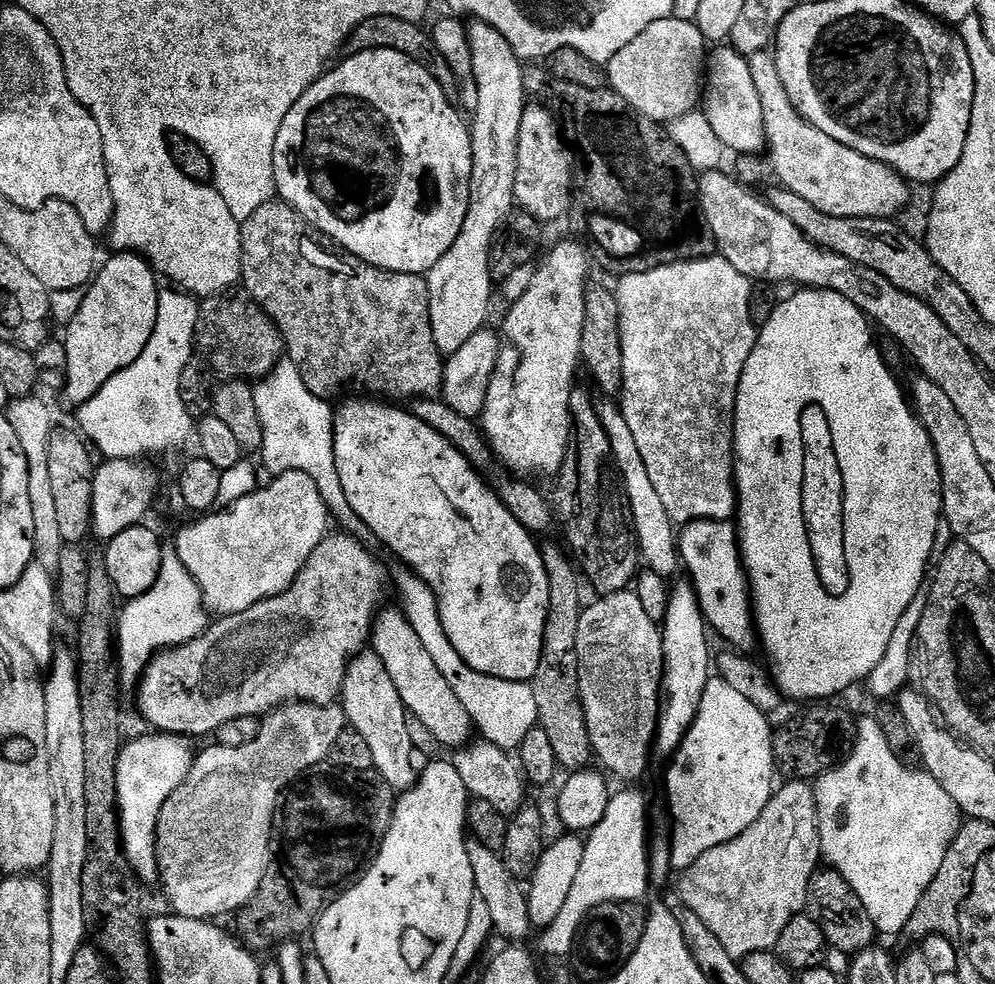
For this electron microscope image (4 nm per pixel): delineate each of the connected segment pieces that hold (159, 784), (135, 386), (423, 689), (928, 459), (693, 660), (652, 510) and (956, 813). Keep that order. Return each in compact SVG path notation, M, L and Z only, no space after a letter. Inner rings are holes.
M148 734L123 745L116 767L118 778L117 809L120 814L120 842L124 857L136 874L137 880L155 881L156 871L156 826L162 806L182 786L192 768L194 751L187 739L171 734Z
M167 290L161 291L160 294L160 301L158 302L158 322L154 326L154 334L150 338L150 342L146 346L146 350L142 350L142 354L131 364L130 366L126 366L126 370L122 370L118 374L114 374L114 378L110 378L110 382L106 382L102 386L102 390L98 390L98 394L94 394L94 398L90 398L85 404L79 405L78 412L80 412L80 425L78 425L79 431L83 433L83 435L86 437L87 443L91 445L93 449L97 453L98 451L101 452L101 457L110 459L110 460L134 460L139 461L141 458L148 458L144 456L152 456L155 454L155 452L164 452L167 450L168 447L171 446L172 443L175 442L175 440L184 440L187 438L188 435L193 435L194 432L194 418L188 413L186 410L186 406L182 406L182 394L180 393L180 379L182 378L182 370L186 370L186 366L190 363L193 363L194 360L194 341L196 338L196 323L198 322L198 314L200 313L200 304L197 303L195 299L191 295L185 294L183 291L180 290L171 290L172 292L167 292Z
M403 611L386 612L372 626L370 648L382 658L382 666L386 666L386 674L390 674L390 682L398 689L398 698L402 698L409 717L420 720L422 726L434 734L437 745L444 747L445 744L451 750L465 747L474 736L471 717L441 671L434 666L434 658L430 658L426 646L418 642L418 634L414 634L414 626L410 626Z
M813 288L811 290L800 290L797 296L792 296L789 300L781 299L777 303L774 314L770 318L770 322L766 322L766 326L759 329L756 345L750 354L750 362L746 362L746 370L742 370L742 382L738 386L738 398L736 399L736 490L738 493L738 531L740 533L740 554L741 556L760 556L758 558L758 566L766 566L766 574L762 584L778 584L776 596L752 596L752 606L754 609L754 623L758 633L759 643L762 645L762 652L768 655L768 660L772 663L770 666L770 675L775 685L781 693L789 701L799 702L828 702L839 692L844 692L847 688L852 688L856 683L867 681L871 672L878 662L881 662L886 654L886 648L890 645L890 638L894 635L894 630L898 626L899 619L902 614L906 613L906 608L910 606L916 595L925 587L926 576L924 580L924 571L928 568L928 559L932 556L932 551L936 548L936 535L940 532L940 524L942 528L942 513L944 510L944 499L940 493L940 467L938 466L938 454L934 442L930 438L930 434L920 423L913 405L910 403L909 397L900 389L898 381L892 377L893 369L890 367L885 353L880 353L878 345L872 341L873 329L870 327L870 321L864 313L858 310L858 306L854 306L854 302L850 302L846 298L842 298L842 294L830 292L822 288Z
M683 582L678 588L673 587L670 592L670 606L666 610L666 618L662 625L664 637L664 683L660 686L660 721L656 727L656 742L654 752L657 757L675 757L680 743L686 738L686 734L692 728L696 720L698 710L702 707L704 691L710 679L710 673L714 668L714 652L708 649L708 636L710 629L704 622L704 615L700 609L700 603L696 597L696 591L691 583Z
M612 402L596 404L596 413L602 422L602 430L606 430L606 438L610 438L612 462L620 473L628 511L636 542L640 549L643 563L649 569L656 571L660 576L672 578L676 568L681 567L682 561L678 555L678 532L670 514L666 514L666 506L662 506L662 498L658 498L658 490L654 490L654 482L650 482L650 474L646 470L646 462L642 462L642 453L638 450L638 441L626 423L619 407ZM673 528L673 529L672 529Z
M875 715L857 723L856 742L848 758L845 764L843 761L822 775L815 785L821 855L850 882L854 894L862 898L862 906L866 906L866 914L870 914L877 933L899 937L914 910L918 910L918 902L922 902L930 882L934 882L952 840L960 833L962 813L954 798L934 782L929 772L907 768L905 761L890 750L890 742L886 742L886 734L882 734Z

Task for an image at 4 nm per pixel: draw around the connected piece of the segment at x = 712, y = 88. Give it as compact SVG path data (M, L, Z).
M720 46L716 53L706 60L706 83L702 88L702 111L714 134L724 143L725 149L732 148L736 154L763 153L764 119L762 101L754 86L754 74L750 74L749 57L736 52L730 46Z

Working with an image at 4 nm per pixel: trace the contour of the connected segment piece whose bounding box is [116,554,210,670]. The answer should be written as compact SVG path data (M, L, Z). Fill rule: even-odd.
M165 554L158 582L154 582L146 594L127 601L119 609L116 622L119 667L142 670L157 652L189 644L204 633L209 623L210 616L194 578L175 554Z

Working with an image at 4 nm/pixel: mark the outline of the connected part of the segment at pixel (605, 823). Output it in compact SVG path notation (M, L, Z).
M626 790L624 792L620 792L618 794L613 793L609 797L609 804L606 808L605 817L602 818L601 822L599 822L598 826L596 826L592 831L587 835L585 839L585 846L582 858L582 865L578 868L578 875L574 878L573 889L570 890L569 897L566 898L566 903L562 906L562 910L556 913L555 918L545 927L547 928L546 932L542 936L542 948L543 950L550 956L554 958L562 958L565 956L569 957L572 952L573 942L576 940L577 934L580 932L583 927L584 921L591 915L591 912L595 908L599 908L603 904L610 903L637 903L641 901L644 897L642 897L647 888L650 888L650 873L648 871L648 833L646 834L646 830L648 828L648 804L646 802L645 796L634 790Z

